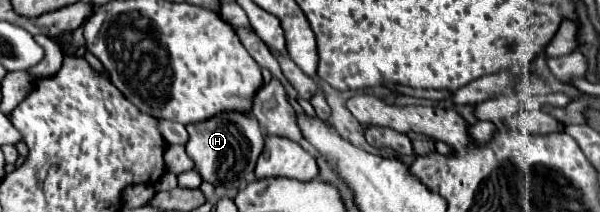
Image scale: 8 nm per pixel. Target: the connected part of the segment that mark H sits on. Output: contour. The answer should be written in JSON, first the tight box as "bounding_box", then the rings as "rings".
{"bounding_box":[187,111,265,193],"rings":[[[223,111],[205,121],[187,125],[187,131],[189,131],[187,153],[195,161],[195,167],[205,181],[213,183],[215,187],[225,187],[227,193],[239,191],[241,187],[253,181],[253,167],[265,143],[265,137],[253,113]]]}

